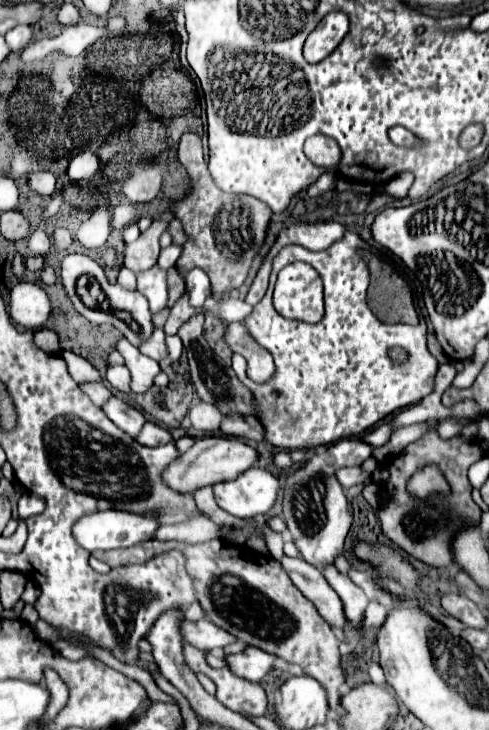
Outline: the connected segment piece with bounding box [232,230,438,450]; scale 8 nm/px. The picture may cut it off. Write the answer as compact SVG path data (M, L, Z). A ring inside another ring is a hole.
M348 230L342 240L322 252L308 252L298 246L282 248L274 258L266 296L254 306L254 312L244 318L250 334L258 338L258 342L262 338L264 348L274 356L276 372L268 382L256 384L248 378L246 361L239 354L233 355L232 368L240 382L252 390L260 406L258 418L266 428L268 442L276 448L314 448L352 438L394 410L420 402L434 388L438 360L426 348L426 322L420 320L416 326L382 324L368 308L366 290L370 272L366 262L358 256L362 244L362 238ZM296 260L312 264L324 282L324 318L320 324L302 324L302 330L296 330L296 320L280 316L272 306L276 274ZM392 344L408 350L408 364L396 366L388 358L388 346Z

